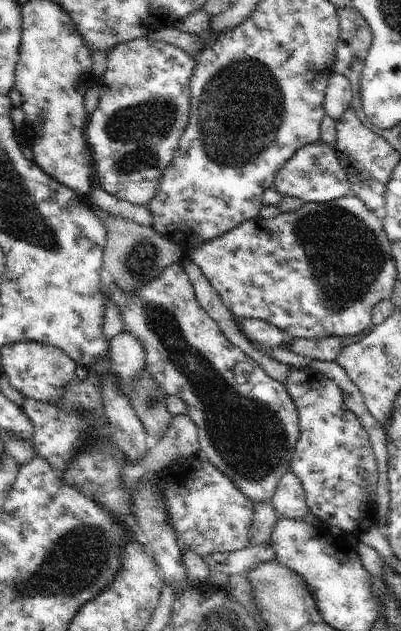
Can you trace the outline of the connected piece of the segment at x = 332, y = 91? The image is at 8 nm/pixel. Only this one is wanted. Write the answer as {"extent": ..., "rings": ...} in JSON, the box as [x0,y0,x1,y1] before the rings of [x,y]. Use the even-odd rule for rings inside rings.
{"extent":[323,73,352,121],"rings":[[[333,73],[327,83],[323,107],[326,115],[335,121],[345,113],[352,103],[352,85],[349,79],[341,74]]]}

